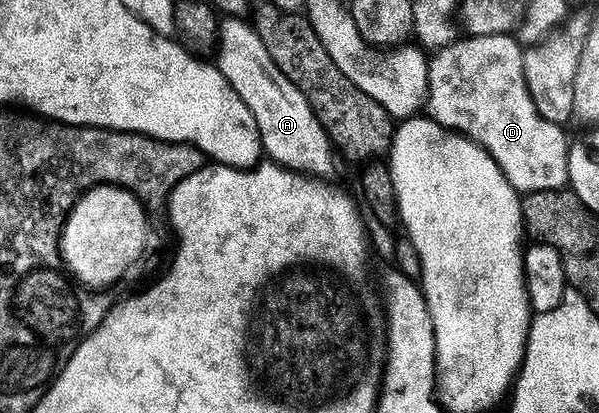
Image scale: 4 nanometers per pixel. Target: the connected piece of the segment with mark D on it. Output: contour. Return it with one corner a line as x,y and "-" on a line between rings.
513,34
471,35
455,38
446,47
439,47
429,56
427,69
427,95
424,111
441,127
457,131
467,139
478,143
500,165
504,177
514,186
515,191
557,191
567,186
566,153
568,138
561,126
540,117
528,87
524,81
524,47

